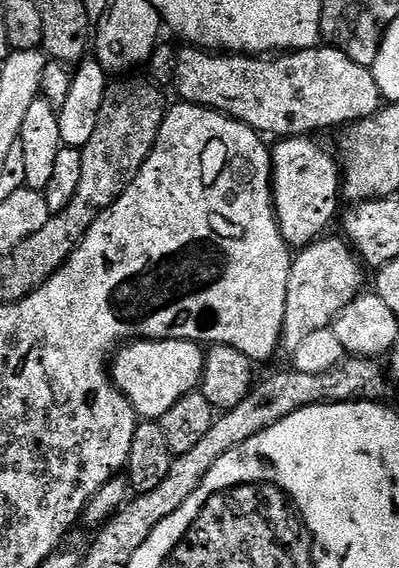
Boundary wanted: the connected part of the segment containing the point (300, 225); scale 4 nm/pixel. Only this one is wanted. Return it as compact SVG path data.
M297 136L294 138L285 138L283 140L277 141L275 145L271 147L272 151L272 204L276 208L276 219L278 220L278 224L280 225L280 231L282 232L282 236L286 240L286 244L290 248L303 248L310 245L312 242L317 241L325 233L324 230L328 225L331 224L332 221L336 218L336 209L339 206L342 206L342 166L339 161L334 157L332 159L332 154L327 150L324 146L319 146L316 143L317 139L312 136Z

